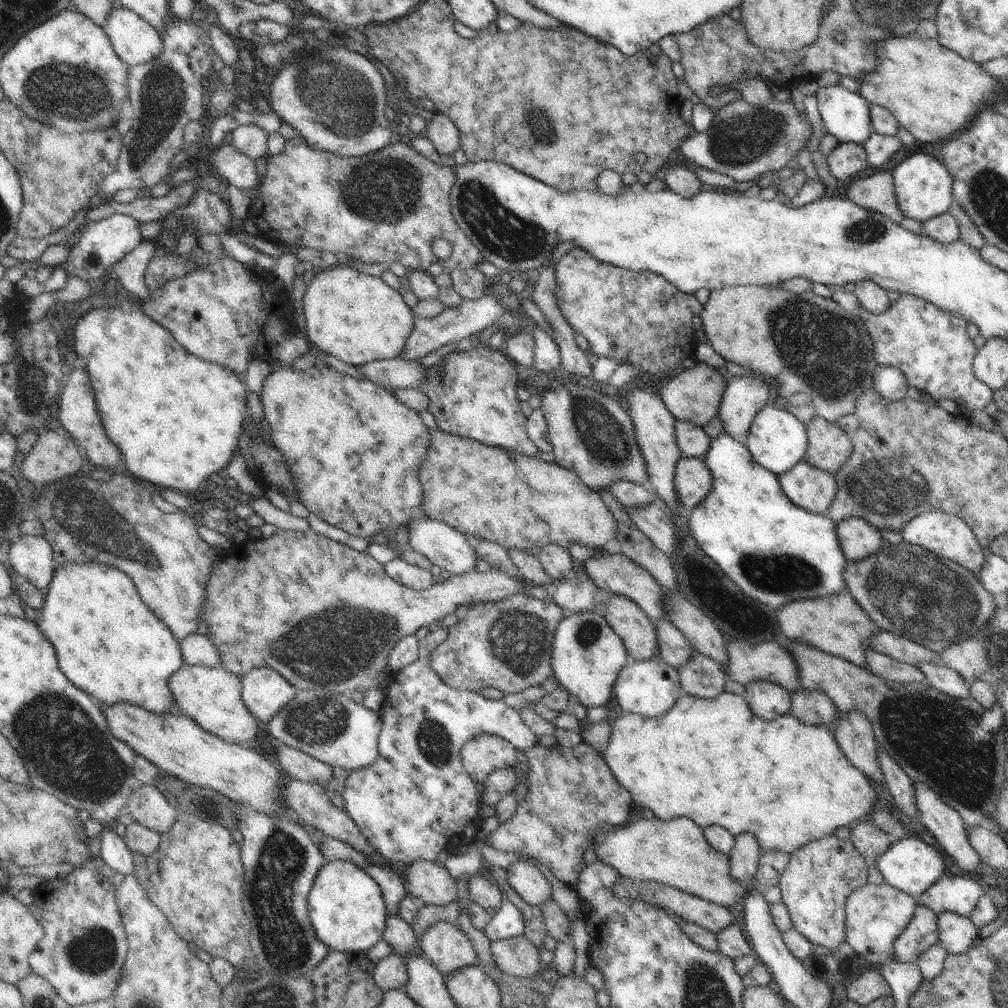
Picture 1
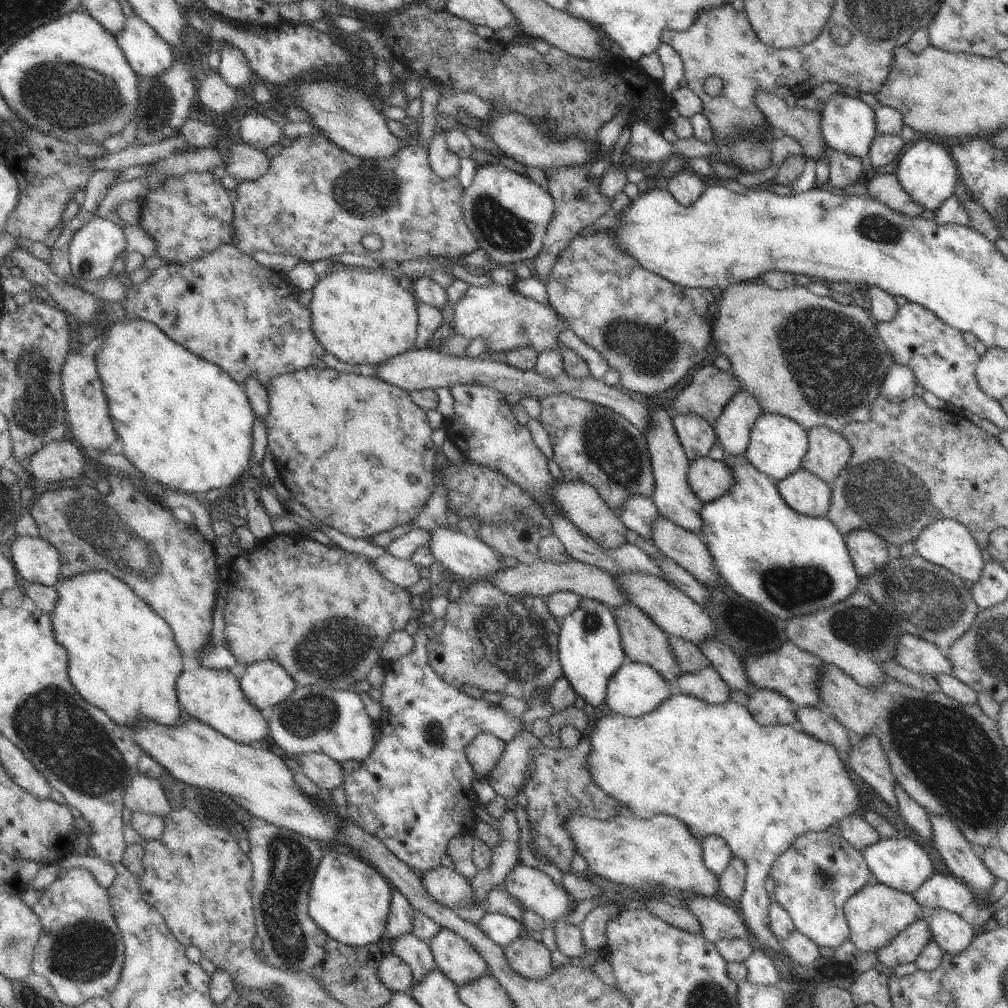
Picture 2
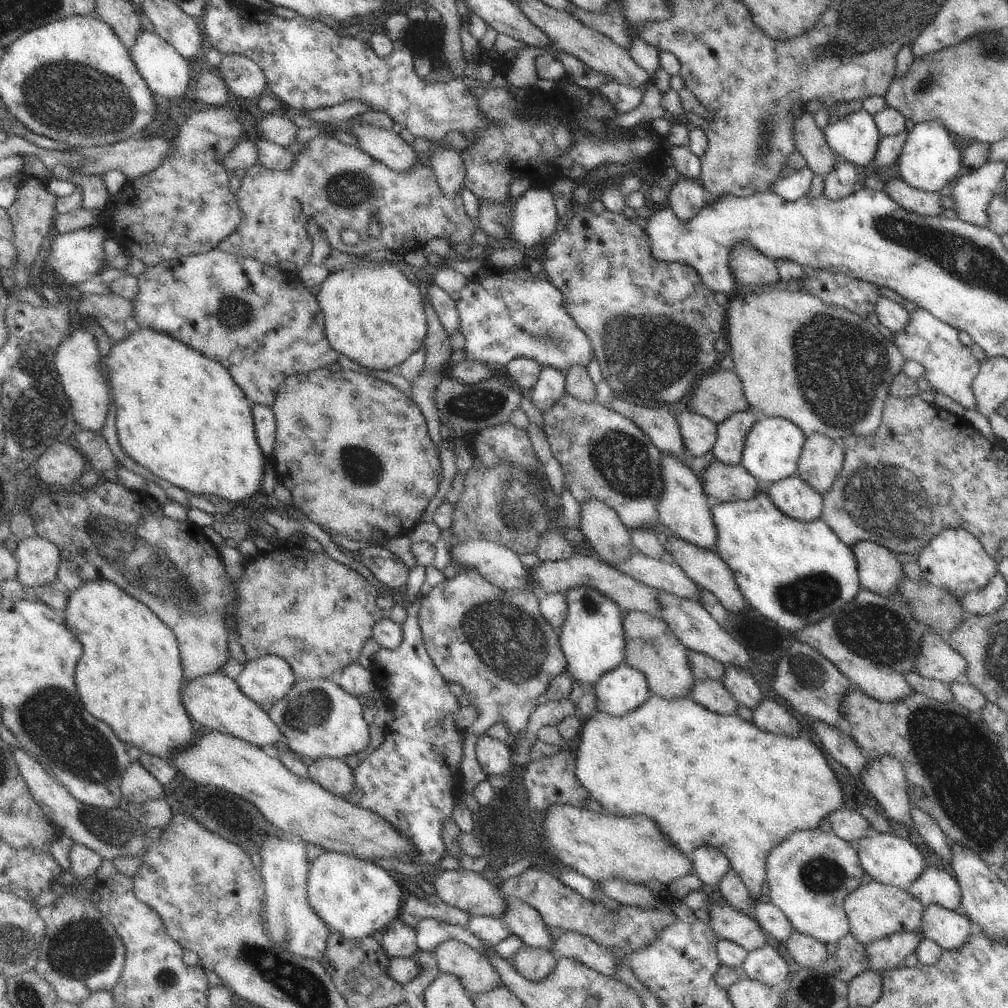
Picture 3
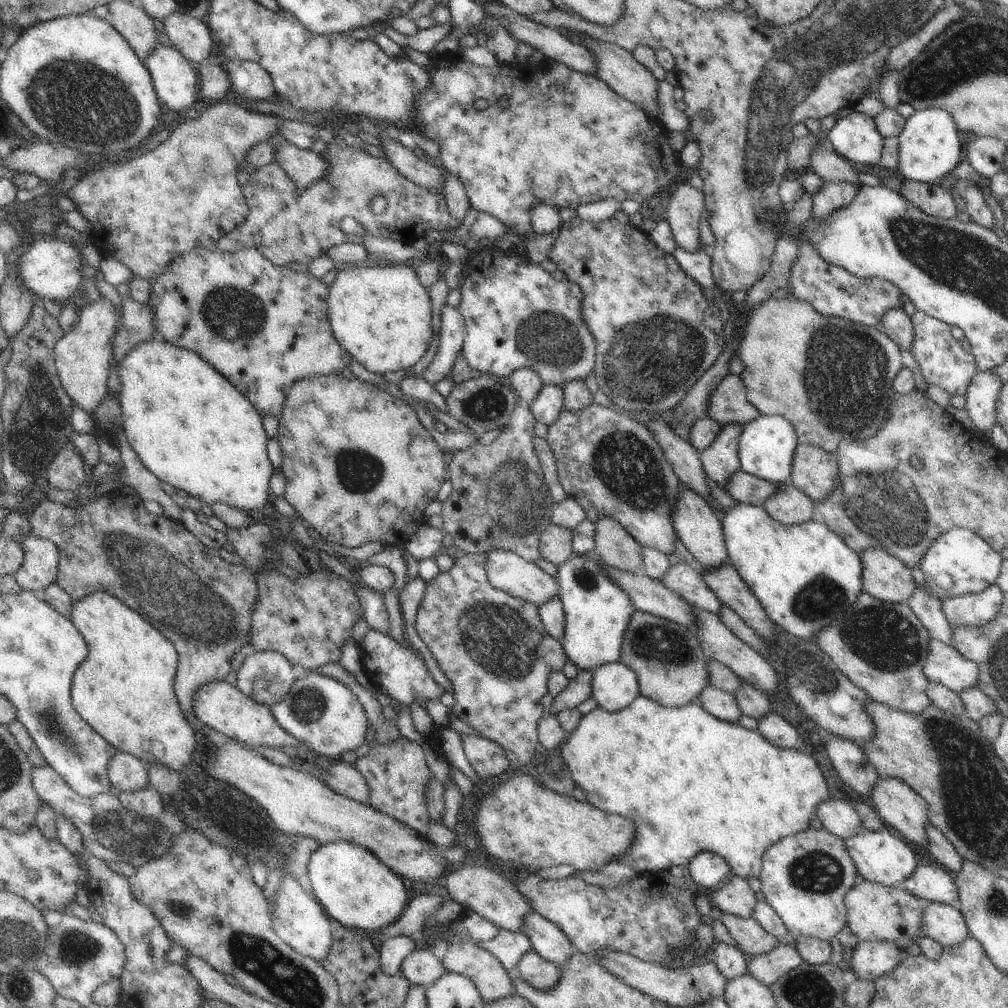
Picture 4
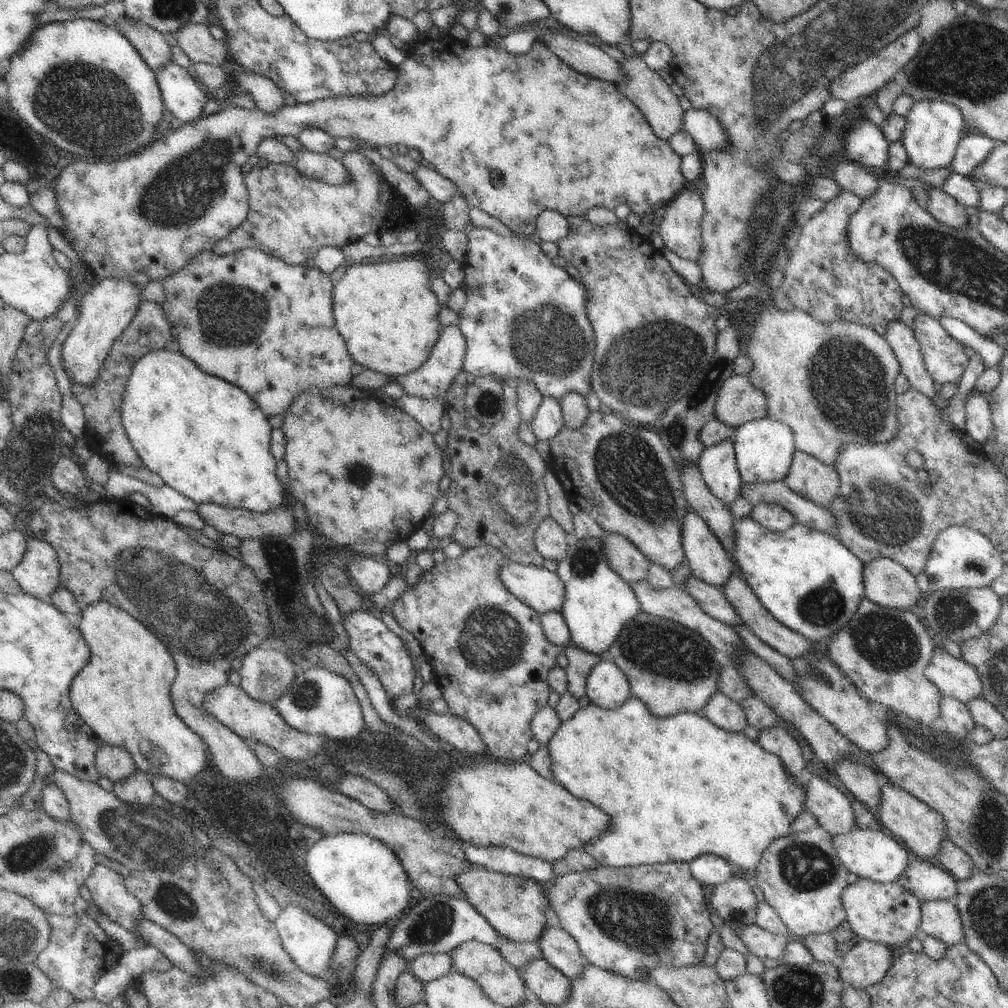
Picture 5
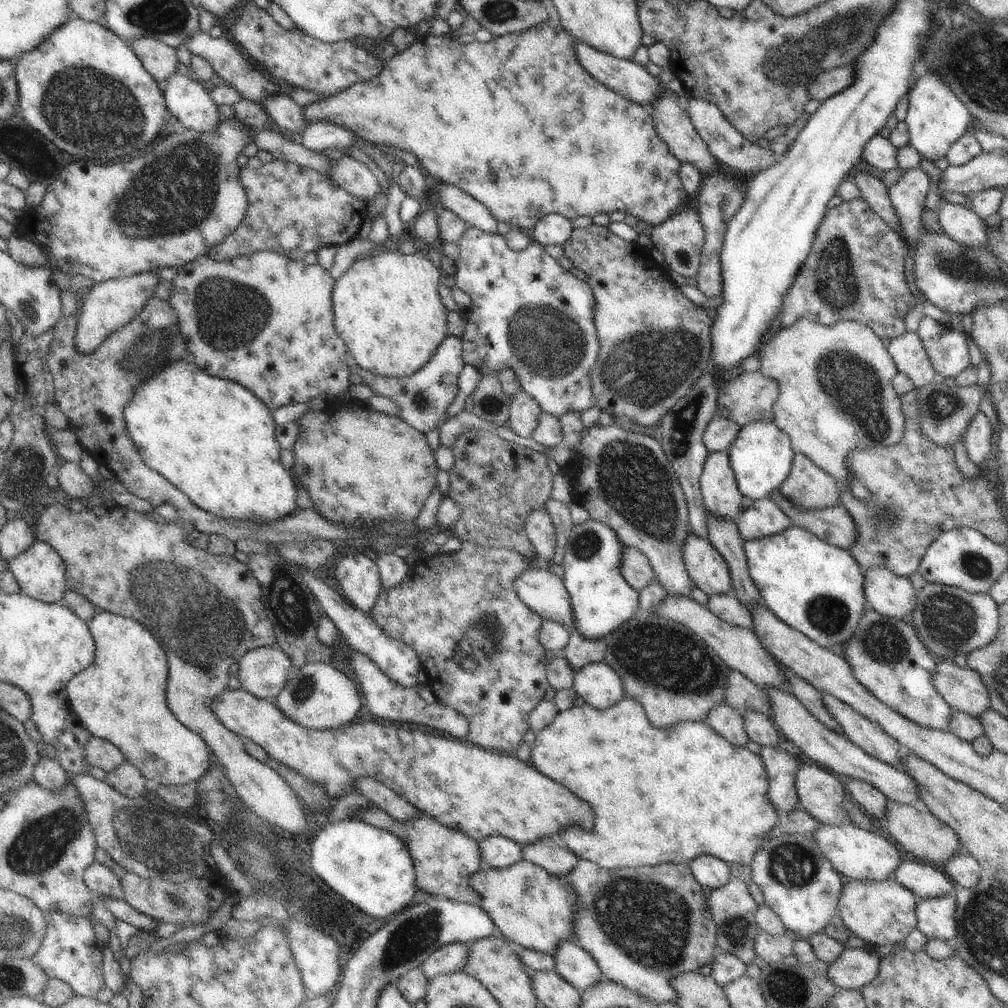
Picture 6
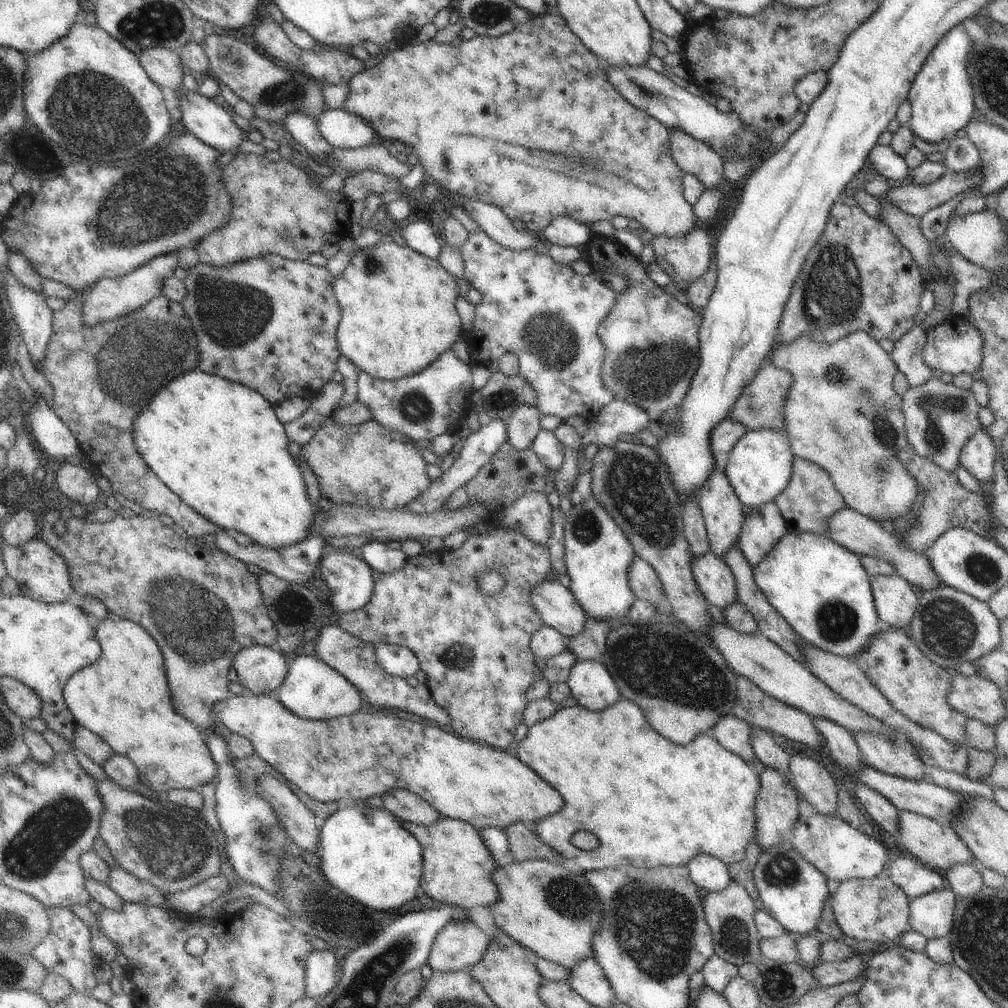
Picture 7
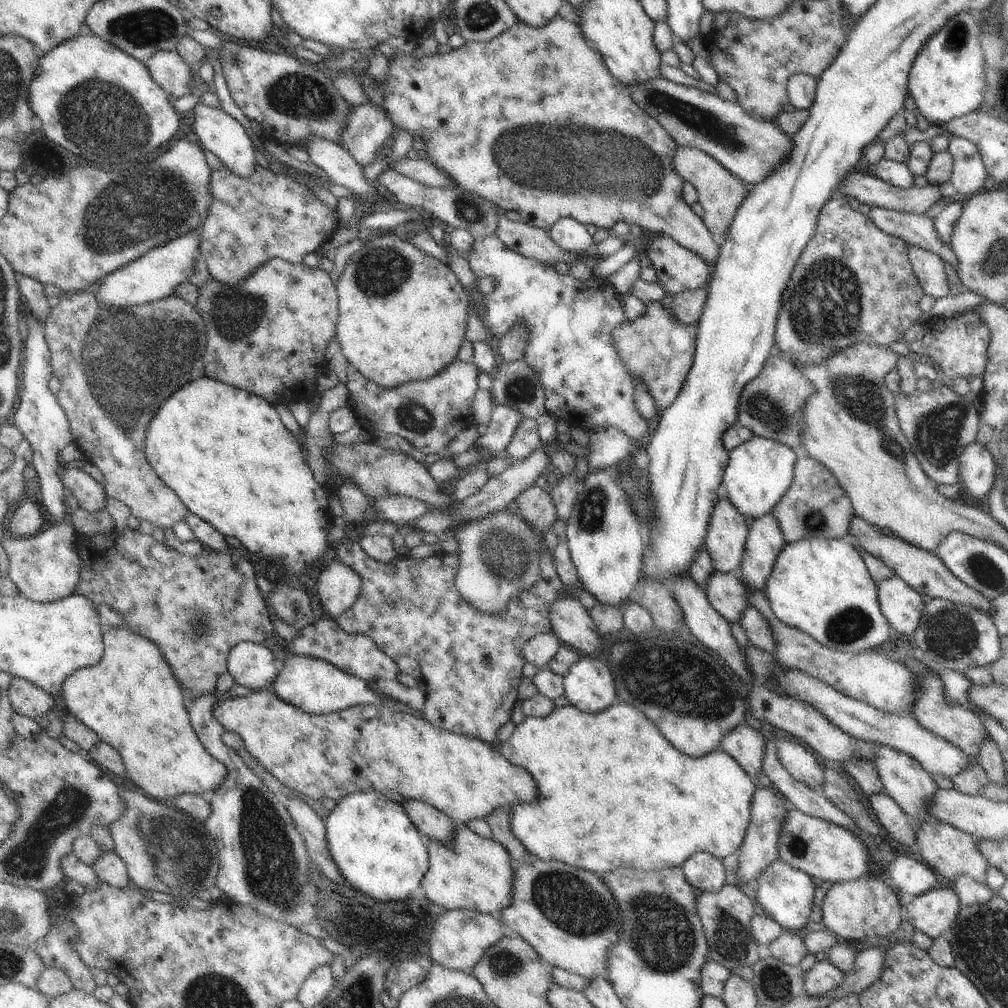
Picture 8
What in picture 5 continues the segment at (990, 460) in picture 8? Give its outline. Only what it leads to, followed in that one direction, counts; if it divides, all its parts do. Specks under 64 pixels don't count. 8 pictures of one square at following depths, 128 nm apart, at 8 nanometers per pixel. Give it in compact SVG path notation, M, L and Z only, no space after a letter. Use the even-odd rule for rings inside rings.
M983 395L968 397L965 404L965 420L964 434L983 446L991 438L994 428L990 398Z

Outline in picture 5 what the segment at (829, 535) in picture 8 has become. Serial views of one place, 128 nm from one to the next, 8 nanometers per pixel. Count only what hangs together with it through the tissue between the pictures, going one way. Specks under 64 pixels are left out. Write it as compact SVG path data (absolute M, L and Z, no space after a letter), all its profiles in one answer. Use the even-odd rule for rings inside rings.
M796 451L783 481L797 496L830 509L839 492L840 480L834 466L824 465L814 456Z

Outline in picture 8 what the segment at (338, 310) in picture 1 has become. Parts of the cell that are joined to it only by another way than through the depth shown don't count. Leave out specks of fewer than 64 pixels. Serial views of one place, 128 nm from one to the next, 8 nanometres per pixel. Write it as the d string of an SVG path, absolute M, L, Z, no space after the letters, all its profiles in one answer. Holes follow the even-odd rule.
M380 232L380 234L376 233L374 237L364 241L362 248L359 248L353 255L350 255L336 285L340 316L338 317L335 337L338 339L342 352L348 359L348 362L368 378L368 380L382 386L382 388L397 388L400 384L406 384L406 382L428 380L428 378L436 376L438 372L442 372L454 358L457 358L458 350L460 350L460 346L462 346L462 342L464 342L466 336L470 306L466 299L466 292L464 291L465 288L462 282L442 260L438 260L438 258L422 252L412 242L401 240L392 232L388 232L388 234Z

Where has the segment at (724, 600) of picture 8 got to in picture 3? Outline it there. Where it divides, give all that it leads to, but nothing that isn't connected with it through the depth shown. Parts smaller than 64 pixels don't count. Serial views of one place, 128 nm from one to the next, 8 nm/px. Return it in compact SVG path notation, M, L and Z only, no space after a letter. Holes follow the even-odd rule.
M663 454L664 491L657 510L660 523L668 532L704 551L710 551L716 544L718 534L712 517L712 503L704 493L701 480L686 463L678 458Z

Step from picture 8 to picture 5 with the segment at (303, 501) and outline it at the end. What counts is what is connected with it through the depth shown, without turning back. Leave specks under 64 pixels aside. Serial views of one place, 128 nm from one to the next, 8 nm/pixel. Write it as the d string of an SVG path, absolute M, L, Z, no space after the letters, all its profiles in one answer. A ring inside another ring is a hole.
M163 349L150 352L147 356L136 362L128 380L123 404L121 405L121 420L124 431L145 468L158 474L166 485L174 488L179 494L192 500L196 505L215 503L230 509L243 509L244 511L256 513L272 513L277 511L280 506L285 506L289 500L289 493L284 490L278 476L276 476L277 461L271 452L271 433L273 429L267 422L268 418L266 418L244 390L237 388L234 384L229 384L222 378L203 372L200 368L196 367L192 360L182 356L181 352L170 352L170 350Z

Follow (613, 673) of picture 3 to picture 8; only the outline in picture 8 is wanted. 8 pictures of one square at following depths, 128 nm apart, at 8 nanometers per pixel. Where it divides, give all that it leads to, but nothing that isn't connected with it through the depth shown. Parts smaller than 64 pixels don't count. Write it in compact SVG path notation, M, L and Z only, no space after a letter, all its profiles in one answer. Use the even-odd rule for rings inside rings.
M582 655L563 682L569 704L585 713L602 712L618 700L609 664L598 658Z

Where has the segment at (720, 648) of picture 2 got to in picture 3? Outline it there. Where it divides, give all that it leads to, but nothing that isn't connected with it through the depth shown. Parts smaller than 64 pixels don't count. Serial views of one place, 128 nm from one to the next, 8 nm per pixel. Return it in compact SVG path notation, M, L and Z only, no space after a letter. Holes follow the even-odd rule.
M725 665L725 676L721 683L732 694L738 705L745 706L751 711L765 700L759 683L754 680L747 668Z

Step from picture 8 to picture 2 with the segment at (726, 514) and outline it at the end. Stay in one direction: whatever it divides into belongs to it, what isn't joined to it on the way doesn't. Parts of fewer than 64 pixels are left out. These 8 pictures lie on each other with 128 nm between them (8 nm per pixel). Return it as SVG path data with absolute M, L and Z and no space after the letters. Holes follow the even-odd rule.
M740 388L736 396L732 396L713 426L725 456L744 454L751 428L762 413L758 398L752 396L746 388Z

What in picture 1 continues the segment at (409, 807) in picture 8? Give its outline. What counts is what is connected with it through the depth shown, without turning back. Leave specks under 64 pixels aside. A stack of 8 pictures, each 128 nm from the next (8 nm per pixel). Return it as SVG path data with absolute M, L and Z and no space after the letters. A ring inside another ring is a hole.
M279 743L275 748L278 749L280 768L290 778L315 783L324 788L332 781L332 768L327 763L283 743Z

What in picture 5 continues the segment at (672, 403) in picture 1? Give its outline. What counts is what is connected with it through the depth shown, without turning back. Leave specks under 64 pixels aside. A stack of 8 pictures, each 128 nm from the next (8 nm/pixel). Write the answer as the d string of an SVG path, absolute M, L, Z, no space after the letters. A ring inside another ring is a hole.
M733 375L720 390L715 418L737 429L746 422L767 417L767 395L756 389L749 376Z

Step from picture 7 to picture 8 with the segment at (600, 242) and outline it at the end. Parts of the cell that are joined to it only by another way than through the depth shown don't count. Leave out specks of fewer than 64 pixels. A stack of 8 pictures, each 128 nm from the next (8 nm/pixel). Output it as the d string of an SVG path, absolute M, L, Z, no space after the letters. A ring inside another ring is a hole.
M652 301L646 304L646 312L637 316L634 320L622 322L618 328L614 328L612 332L612 340L614 340L614 348L620 356L620 360L624 362L628 374L634 380L634 388L638 386L638 382L646 384L646 390L650 392L654 401L654 406L658 411L665 411L669 406L674 404L674 400L678 396L682 385L694 362L694 353L697 341L698 324L682 324L676 314L672 312L672 308L664 308L661 301Z

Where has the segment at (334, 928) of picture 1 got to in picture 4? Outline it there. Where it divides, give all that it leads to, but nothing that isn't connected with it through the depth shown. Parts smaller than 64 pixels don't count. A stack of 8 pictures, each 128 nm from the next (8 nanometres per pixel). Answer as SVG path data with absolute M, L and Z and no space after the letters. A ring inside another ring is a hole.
M347 841L321 845L311 856L305 881L310 883L310 890L326 916L330 915L344 926L362 930L376 931L388 927L409 904L401 876L370 850Z

